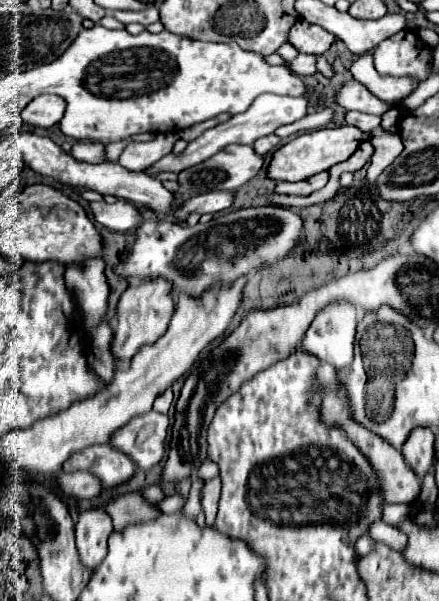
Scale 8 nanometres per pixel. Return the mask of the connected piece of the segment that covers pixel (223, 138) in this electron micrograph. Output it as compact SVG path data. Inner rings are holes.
M263 94L263 96L259 96L251 104L251 108L247 112L235 114L227 122L221 122L215 128L205 130L199 138L191 140L183 152L179 152L179 154L173 154L171 152L171 154L163 156L159 162L155 162L151 168L147 168L145 174L147 176L157 176L159 172L175 172L175 174L179 174L179 172L183 172L183 168L191 168L195 164L201 164L203 160L209 160L211 156L215 156L215 152L221 152L229 144L249 144L249 146L253 146L255 140L273 134L279 126L301 120L307 114L307 108L309 108L307 96L275 96L275 94Z

